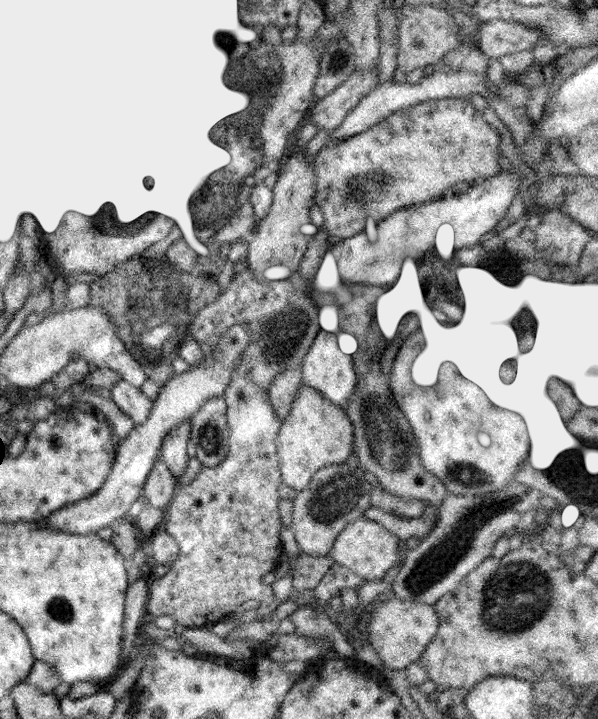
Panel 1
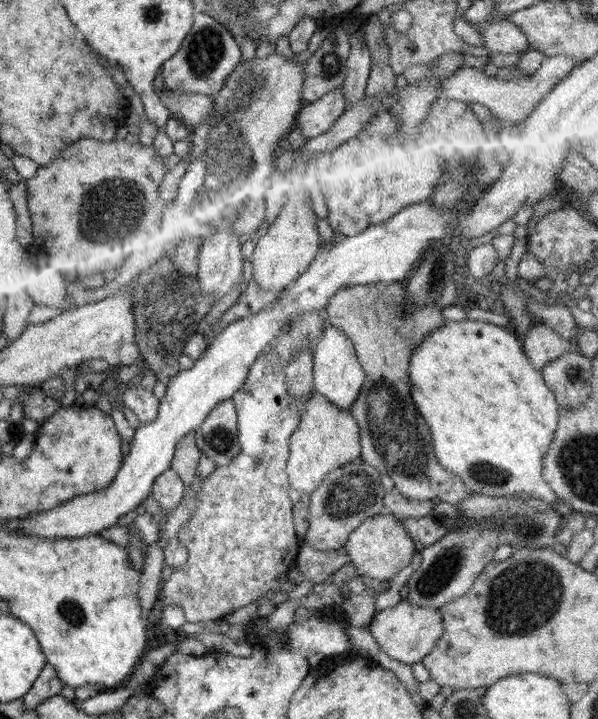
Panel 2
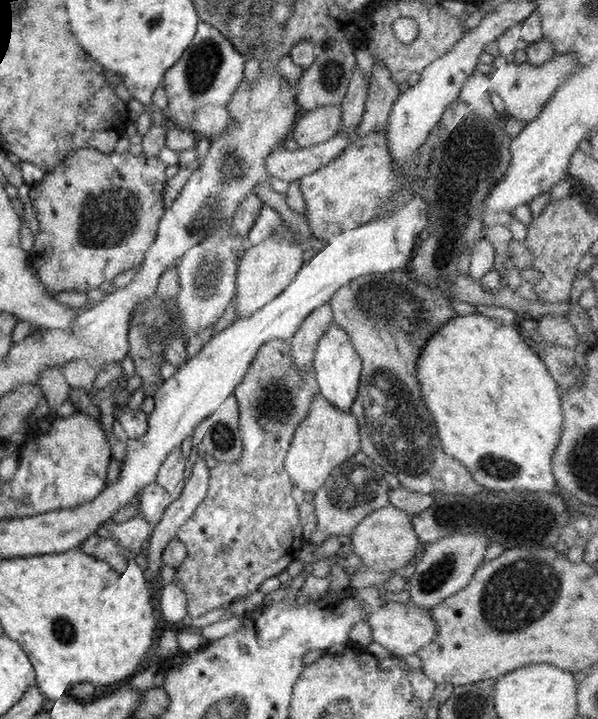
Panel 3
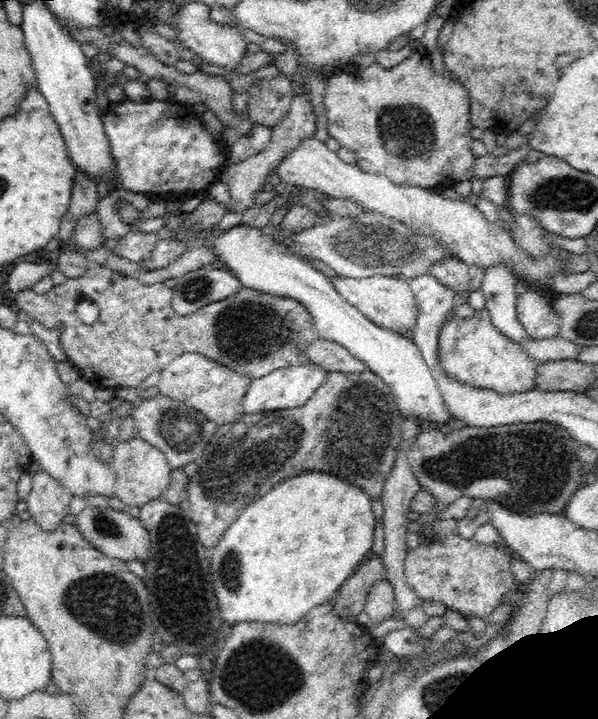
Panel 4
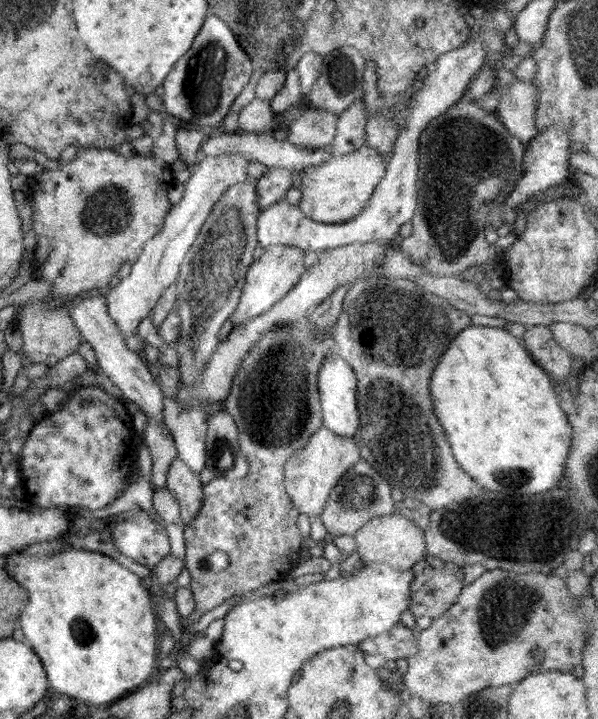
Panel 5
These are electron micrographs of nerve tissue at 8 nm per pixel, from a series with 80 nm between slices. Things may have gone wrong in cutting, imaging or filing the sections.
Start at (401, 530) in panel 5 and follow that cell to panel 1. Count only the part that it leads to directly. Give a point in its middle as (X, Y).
(366, 547)

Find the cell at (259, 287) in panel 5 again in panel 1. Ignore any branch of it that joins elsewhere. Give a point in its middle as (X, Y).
(281, 239)

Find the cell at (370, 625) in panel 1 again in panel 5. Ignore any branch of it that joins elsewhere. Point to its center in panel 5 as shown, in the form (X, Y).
(399, 643)

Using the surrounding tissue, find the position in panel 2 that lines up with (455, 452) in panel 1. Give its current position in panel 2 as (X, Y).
(463, 450)

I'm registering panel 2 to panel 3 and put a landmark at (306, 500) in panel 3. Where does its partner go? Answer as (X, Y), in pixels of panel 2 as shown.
(308, 507)

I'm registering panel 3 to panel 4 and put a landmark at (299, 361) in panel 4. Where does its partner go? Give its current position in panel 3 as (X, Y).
(317, 355)

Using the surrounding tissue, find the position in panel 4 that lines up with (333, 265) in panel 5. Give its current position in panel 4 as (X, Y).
(401, 361)

